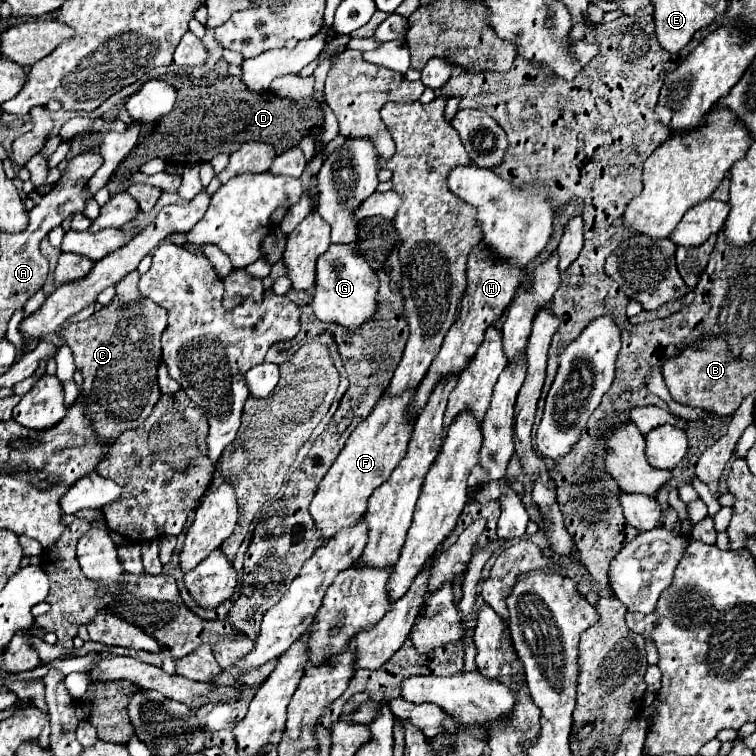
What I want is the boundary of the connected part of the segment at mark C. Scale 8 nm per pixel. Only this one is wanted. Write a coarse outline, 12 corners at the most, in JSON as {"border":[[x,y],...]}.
{"border":[[116,283],[58,337],[102,441],[138,429],[160,387],[166,313]]}

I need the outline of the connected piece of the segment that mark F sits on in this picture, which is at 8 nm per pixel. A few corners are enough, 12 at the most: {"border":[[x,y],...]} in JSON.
{"border":[[416,389],[382,395],[310,503],[318,539],[362,521],[404,459]]}

